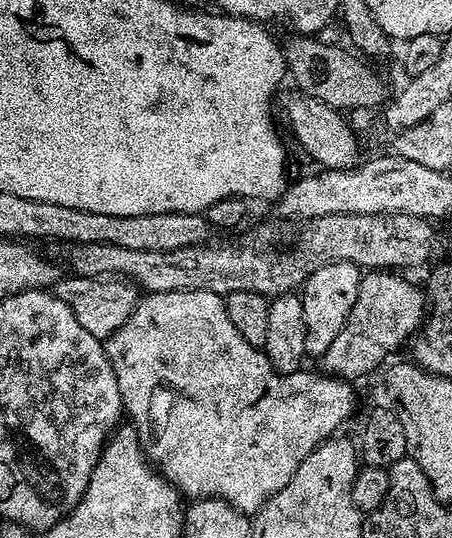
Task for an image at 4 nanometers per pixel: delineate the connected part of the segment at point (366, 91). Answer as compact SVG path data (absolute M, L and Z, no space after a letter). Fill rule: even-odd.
M299 35L291 39L282 48L285 71L291 74L302 94L313 97L325 105L344 113L350 111L371 111L382 108L388 102L387 87L383 79L375 75L370 62L364 61L354 50L343 45L324 43L322 38ZM363 62L363 63L362 63ZM371 66L371 67L370 67Z

